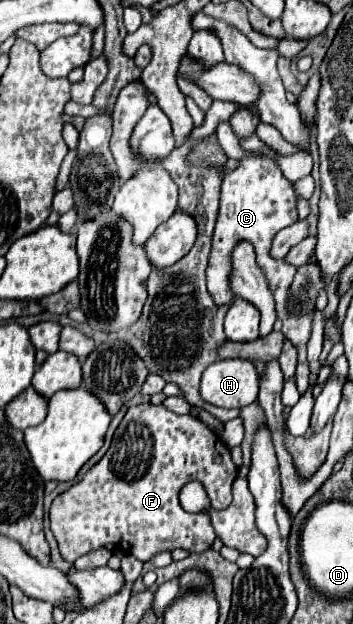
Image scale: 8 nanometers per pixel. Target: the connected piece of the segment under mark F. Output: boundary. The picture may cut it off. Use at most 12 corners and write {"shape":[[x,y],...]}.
{"shape":[[130,406],[104,458],[50,506],[60,554],[210,550],[238,468],[218,434]]}

